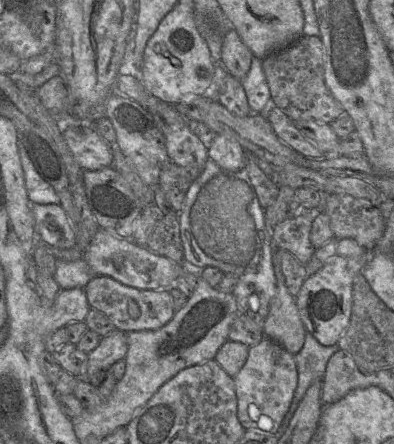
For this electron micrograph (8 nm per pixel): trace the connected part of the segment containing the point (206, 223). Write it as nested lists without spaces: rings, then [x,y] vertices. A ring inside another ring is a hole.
[[[209,159],[202,173],[192,181],[178,215],[184,262],[200,269],[217,267],[232,274],[237,284],[232,292],[239,313],[249,310],[249,298],[257,295],[260,307],[255,312],[266,319],[276,294],[277,280],[273,269],[273,235],[247,169],[232,172]]]

